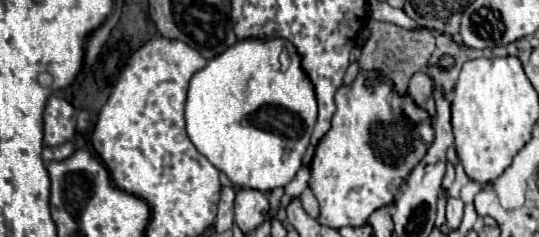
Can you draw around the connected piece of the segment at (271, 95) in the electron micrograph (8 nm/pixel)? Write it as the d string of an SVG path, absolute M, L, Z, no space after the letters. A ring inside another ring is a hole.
M245 39L237 41L193 75L187 93L185 119L191 143L219 171L223 171L233 185L267 193L271 189L285 187L299 171L301 157L309 145L309 137L317 121L317 101L313 85L303 73L299 55L291 43L285 39ZM283 49L291 55L291 65L287 71L281 71L279 65L279 55Z

